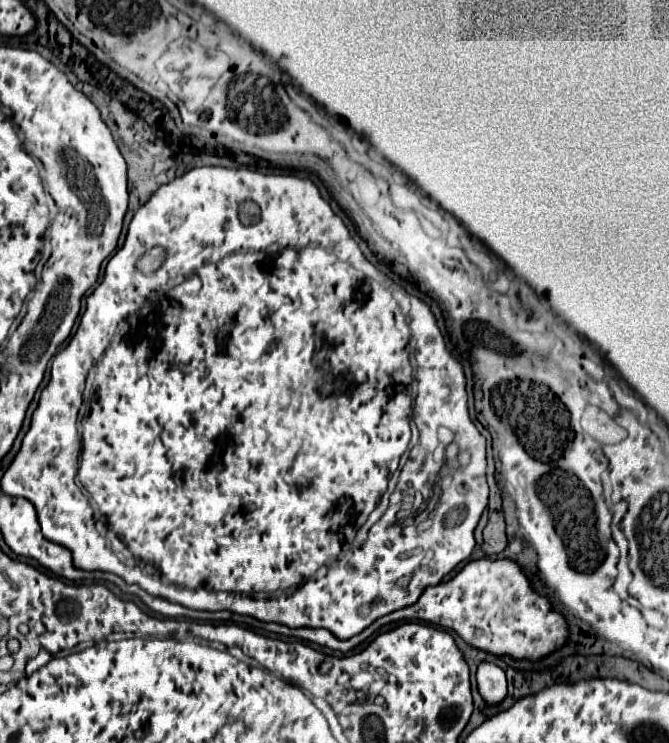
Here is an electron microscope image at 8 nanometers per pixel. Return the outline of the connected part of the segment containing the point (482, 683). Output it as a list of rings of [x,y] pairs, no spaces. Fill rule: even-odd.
[[[482,663],[478,667],[476,679],[478,679],[478,691],[480,691],[486,705],[494,707],[494,705],[498,705],[498,703],[502,703],[506,699],[508,683],[506,683],[504,671],[498,665]]]

